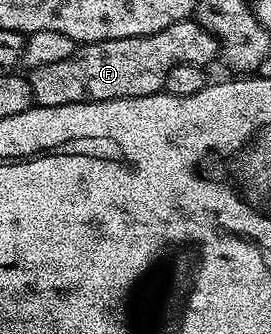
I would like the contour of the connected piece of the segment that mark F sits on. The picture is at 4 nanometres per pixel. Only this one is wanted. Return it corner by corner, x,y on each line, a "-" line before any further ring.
191,18
176,22
156,34
101,40
95,44
75,47
70,58
29,69
28,79
32,86
32,98
39,108
91,104
155,96
157,92
163,91
164,78
168,78
168,70
172,70
172,66
195,64
206,68
213,60
217,61
219,56
218,39

